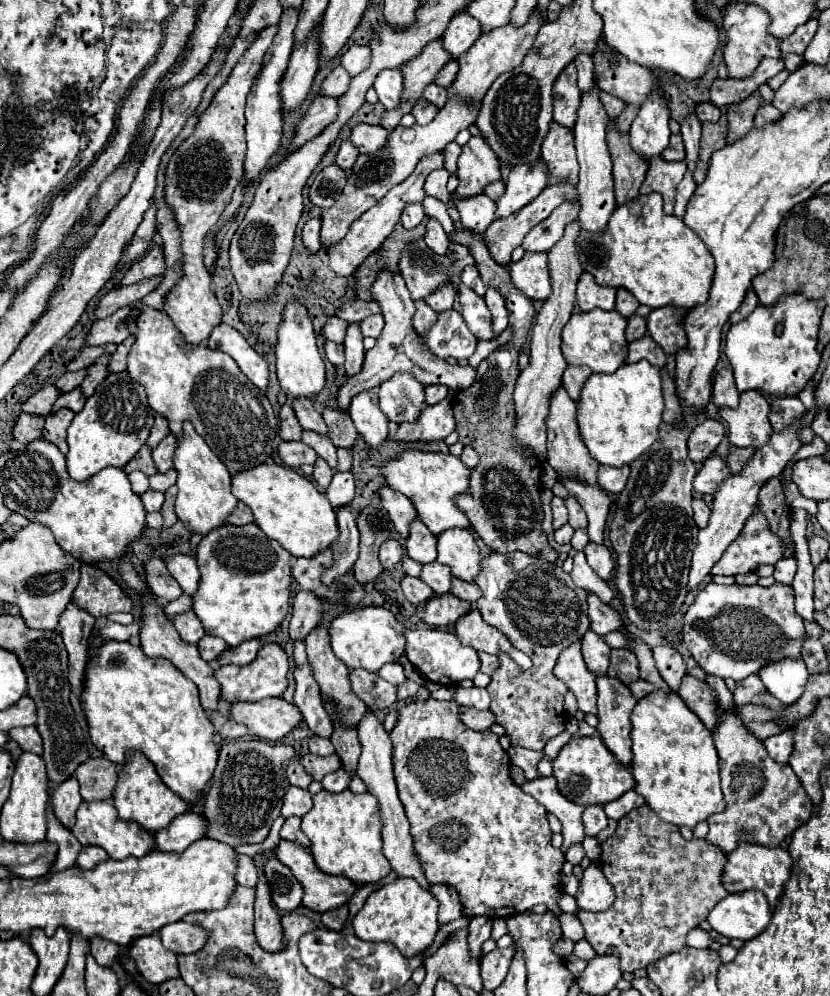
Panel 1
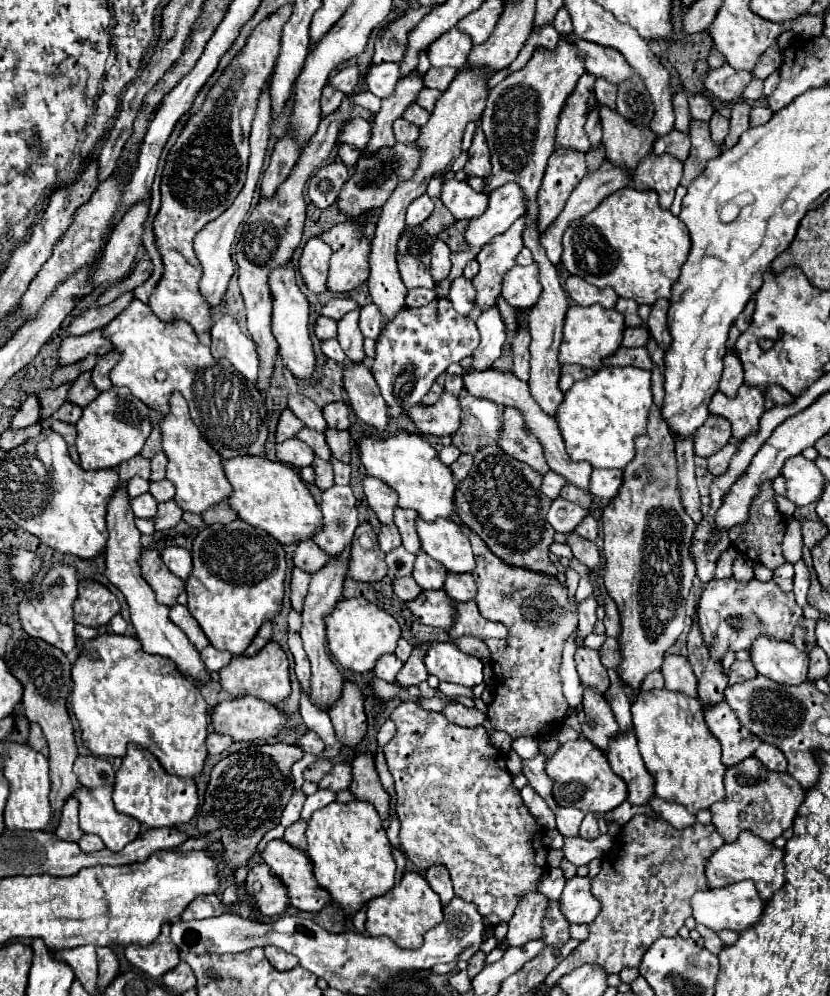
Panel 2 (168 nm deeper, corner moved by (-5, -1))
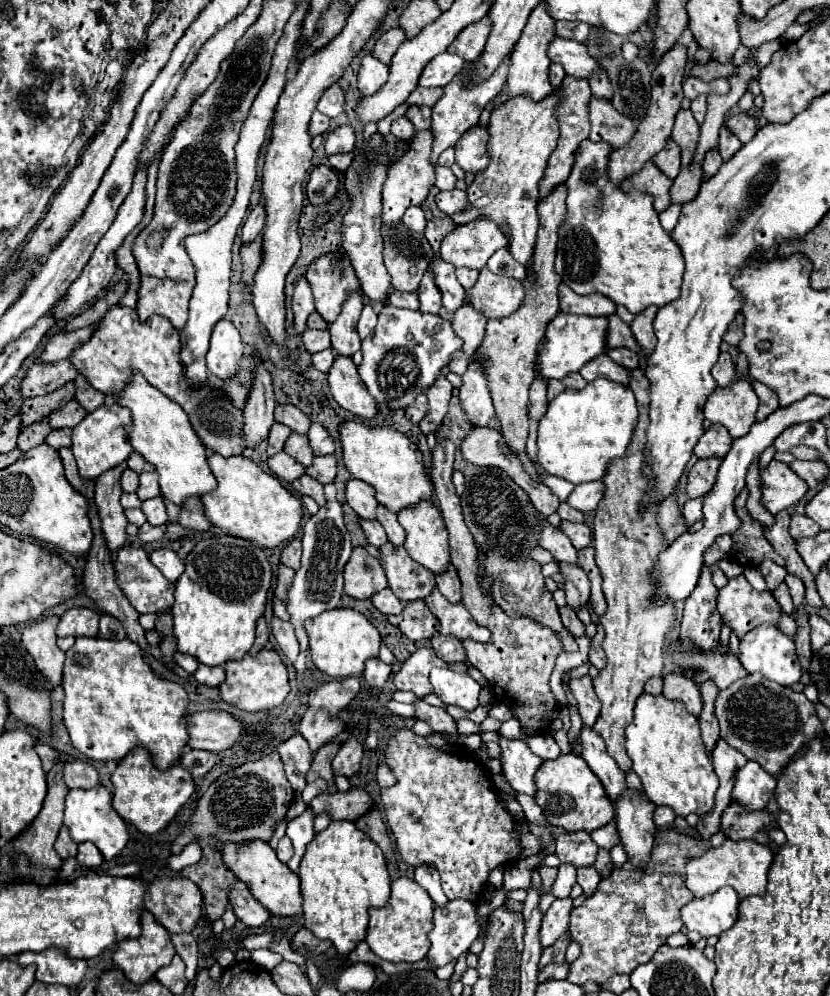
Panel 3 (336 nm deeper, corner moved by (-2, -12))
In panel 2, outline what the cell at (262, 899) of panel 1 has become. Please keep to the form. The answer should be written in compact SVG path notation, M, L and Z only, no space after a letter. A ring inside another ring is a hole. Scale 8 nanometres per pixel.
M266 947L264 949L266 953L266 959L274 965L274 969L278 971L286 971L286 969L294 969L298 965L298 957L294 957L292 953L286 953L282 949L276 949L276 947Z

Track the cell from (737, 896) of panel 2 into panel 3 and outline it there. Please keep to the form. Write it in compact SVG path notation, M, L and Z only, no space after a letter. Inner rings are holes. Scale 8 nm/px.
M721 888L701 900L691 900L681 910L683 924L687 930L699 932L703 938L719 936L737 922L739 896L733 888Z

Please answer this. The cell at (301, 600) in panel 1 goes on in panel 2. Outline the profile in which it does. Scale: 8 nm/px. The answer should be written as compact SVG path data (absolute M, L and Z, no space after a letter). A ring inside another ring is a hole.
M294 567L292 579L290 579L290 601L296 611L300 611L304 605L304 597L308 593L308 583L310 583L310 575L304 569Z

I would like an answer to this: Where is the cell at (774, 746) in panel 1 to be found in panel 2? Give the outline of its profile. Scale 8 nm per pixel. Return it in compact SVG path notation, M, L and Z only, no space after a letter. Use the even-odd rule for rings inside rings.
M762 743L760 749L754 751L754 757L756 757L762 765L766 765L766 769L770 769L770 771L778 771L778 773L786 771L786 757L784 757L784 755L778 751L778 747L774 747L774 745Z

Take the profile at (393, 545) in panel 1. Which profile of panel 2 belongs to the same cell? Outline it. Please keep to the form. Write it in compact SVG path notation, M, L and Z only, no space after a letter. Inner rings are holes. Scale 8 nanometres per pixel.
M382 525L380 527L380 533L378 533L378 543L380 543L380 549L384 553L388 553L394 547L400 547L402 541L400 541L398 529L394 525Z

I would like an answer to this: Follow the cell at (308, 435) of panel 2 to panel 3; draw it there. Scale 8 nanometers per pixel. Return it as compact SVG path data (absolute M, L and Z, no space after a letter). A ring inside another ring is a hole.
M291 434L289 440L285 442L285 452L291 454L295 460L299 460L305 466L311 466L313 462L313 450L309 446L309 438L301 436L301 434Z

